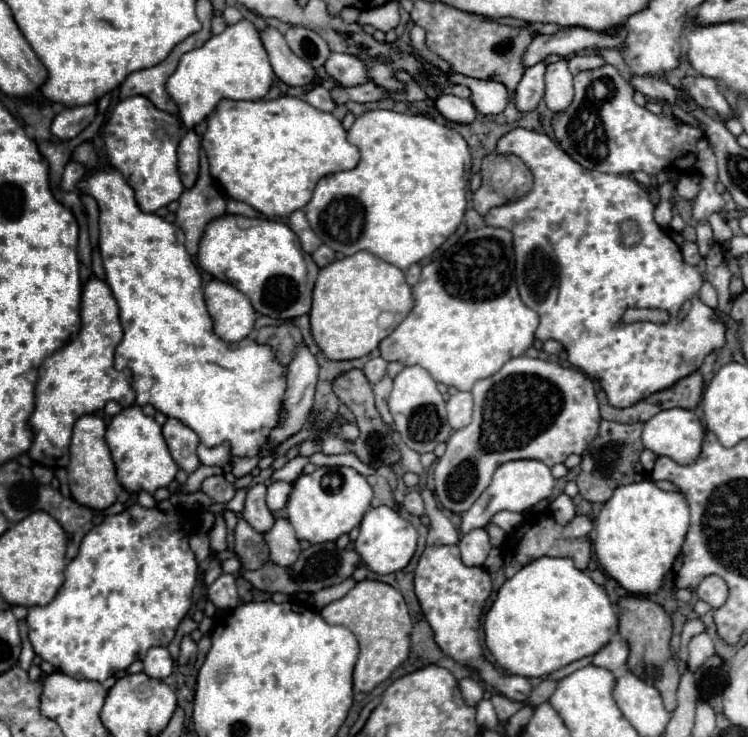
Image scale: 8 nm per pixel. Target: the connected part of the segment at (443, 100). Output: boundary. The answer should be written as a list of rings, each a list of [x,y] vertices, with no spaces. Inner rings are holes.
[[[440,95],[436,99],[436,109],[450,121],[456,123],[472,123],[476,117],[474,103],[470,99],[460,99],[456,95]]]

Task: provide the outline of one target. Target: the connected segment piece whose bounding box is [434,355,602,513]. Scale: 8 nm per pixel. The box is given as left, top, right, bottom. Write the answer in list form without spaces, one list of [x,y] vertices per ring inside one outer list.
[[[520,355],[510,359],[498,373],[488,379],[478,381],[472,387],[474,395],[474,417],[472,423],[464,429],[458,429],[446,441],[446,453],[436,461],[434,467],[434,495],[442,507],[452,513],[464,513],[480,497],[480,493],[490,485],[492,473],[498,465],[512,459],[538,459],[548,467],[564,463],[568,455],[582,455],[586,447],[596,439],[600,427],[598,399],[594,383],[588,375],[574,367],[562,367],[554,361]]]

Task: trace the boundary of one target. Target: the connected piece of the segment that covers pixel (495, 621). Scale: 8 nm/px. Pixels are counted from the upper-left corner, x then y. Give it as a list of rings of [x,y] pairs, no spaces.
[[[540,557],[522,567],[514,577],[506,579],[484,619],[484,639],[492,657],[510,675],[522,677],[546,677],[576,659],[594,655],[616,631],[618,619],[606,591],[584,571],[576,569],[572,559],[554,557]]]

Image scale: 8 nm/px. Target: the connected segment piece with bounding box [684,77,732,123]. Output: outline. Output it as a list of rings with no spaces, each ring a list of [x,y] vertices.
[[[686,77],[684,85],[688,85],[688,95],[698,101],[704,109],[714,109],[722,123],[726,123],[732,117],[732,109],[724,95],[720,93],[718,85],[710,77]]]

